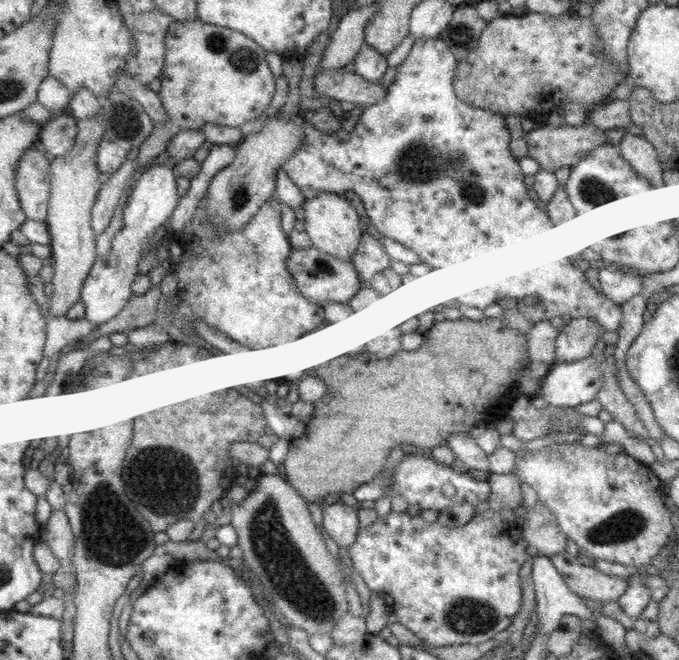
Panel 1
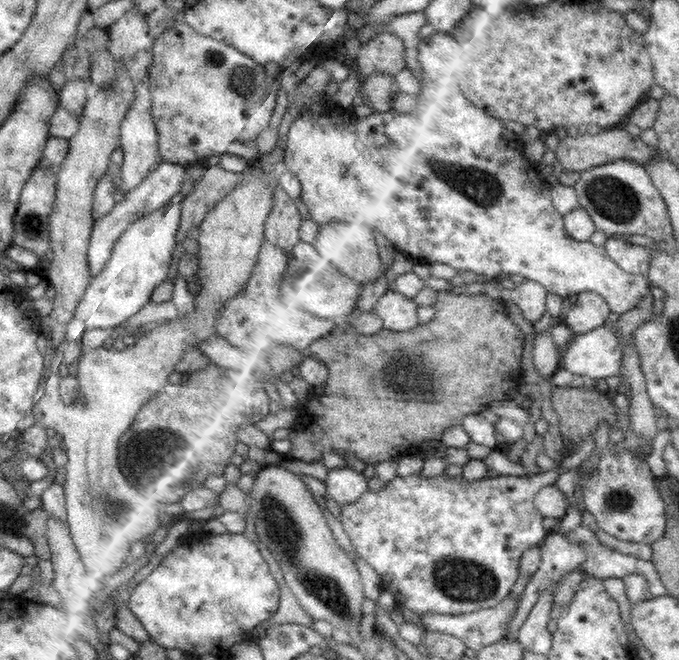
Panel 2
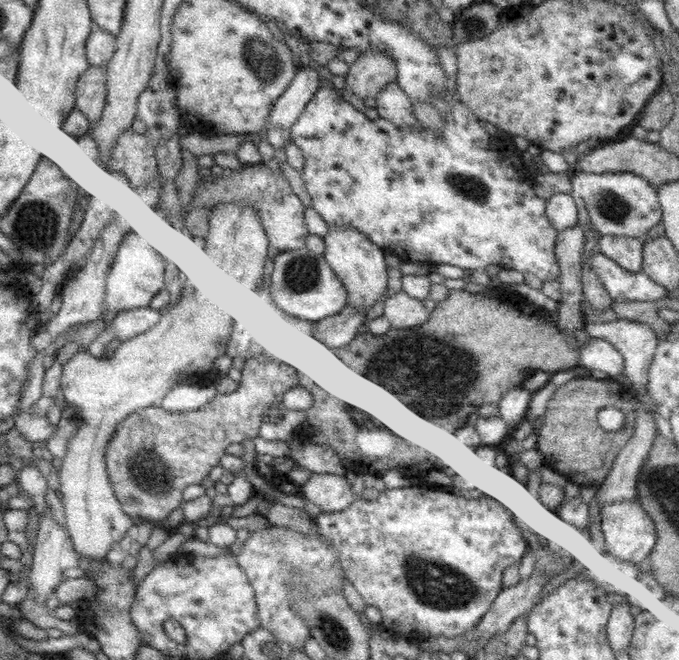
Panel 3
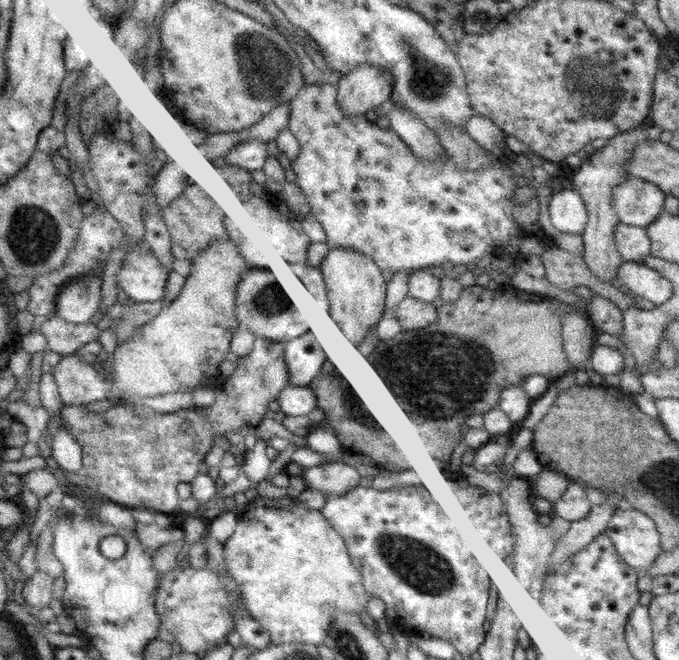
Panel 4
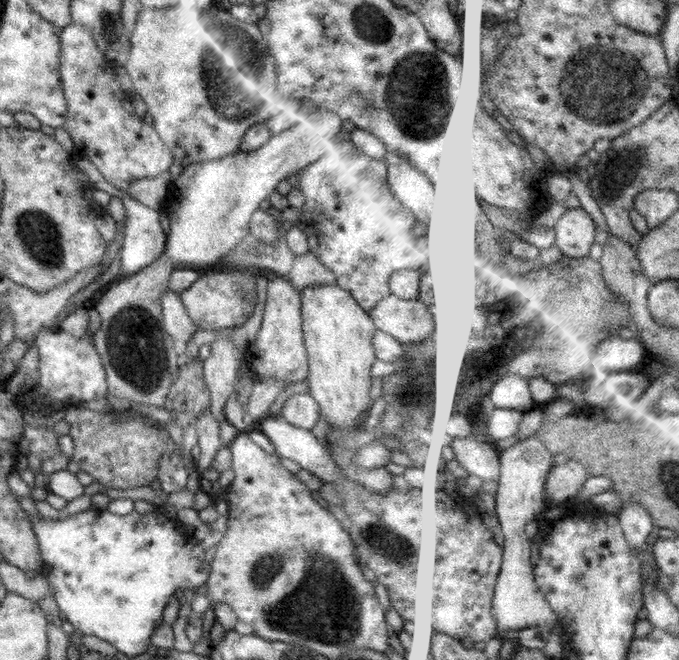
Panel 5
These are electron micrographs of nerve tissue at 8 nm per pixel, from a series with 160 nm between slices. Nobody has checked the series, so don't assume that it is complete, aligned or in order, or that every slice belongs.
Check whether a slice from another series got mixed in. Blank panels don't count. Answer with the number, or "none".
none

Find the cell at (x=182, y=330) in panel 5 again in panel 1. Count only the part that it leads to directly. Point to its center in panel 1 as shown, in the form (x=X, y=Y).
(x=106, y=289)

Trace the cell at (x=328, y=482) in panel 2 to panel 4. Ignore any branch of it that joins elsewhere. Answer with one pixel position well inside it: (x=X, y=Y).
(x=334, y=480)

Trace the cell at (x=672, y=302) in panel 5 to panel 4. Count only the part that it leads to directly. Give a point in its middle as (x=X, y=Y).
(x=640, y=279)

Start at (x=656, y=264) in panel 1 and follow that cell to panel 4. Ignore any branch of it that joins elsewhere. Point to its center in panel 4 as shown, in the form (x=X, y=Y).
(x=637, y=202)

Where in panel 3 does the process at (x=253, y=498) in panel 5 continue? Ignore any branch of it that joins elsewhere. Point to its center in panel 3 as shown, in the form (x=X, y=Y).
(x=269, y=556)

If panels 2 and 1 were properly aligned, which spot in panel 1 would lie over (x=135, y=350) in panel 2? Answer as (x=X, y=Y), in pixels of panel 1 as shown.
(x=127, y=337)

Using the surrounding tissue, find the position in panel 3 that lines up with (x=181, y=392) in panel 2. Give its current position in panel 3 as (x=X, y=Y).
(x=170, y=405)

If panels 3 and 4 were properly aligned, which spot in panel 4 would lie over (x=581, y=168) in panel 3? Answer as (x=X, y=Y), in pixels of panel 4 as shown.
(x=586, y=167)

